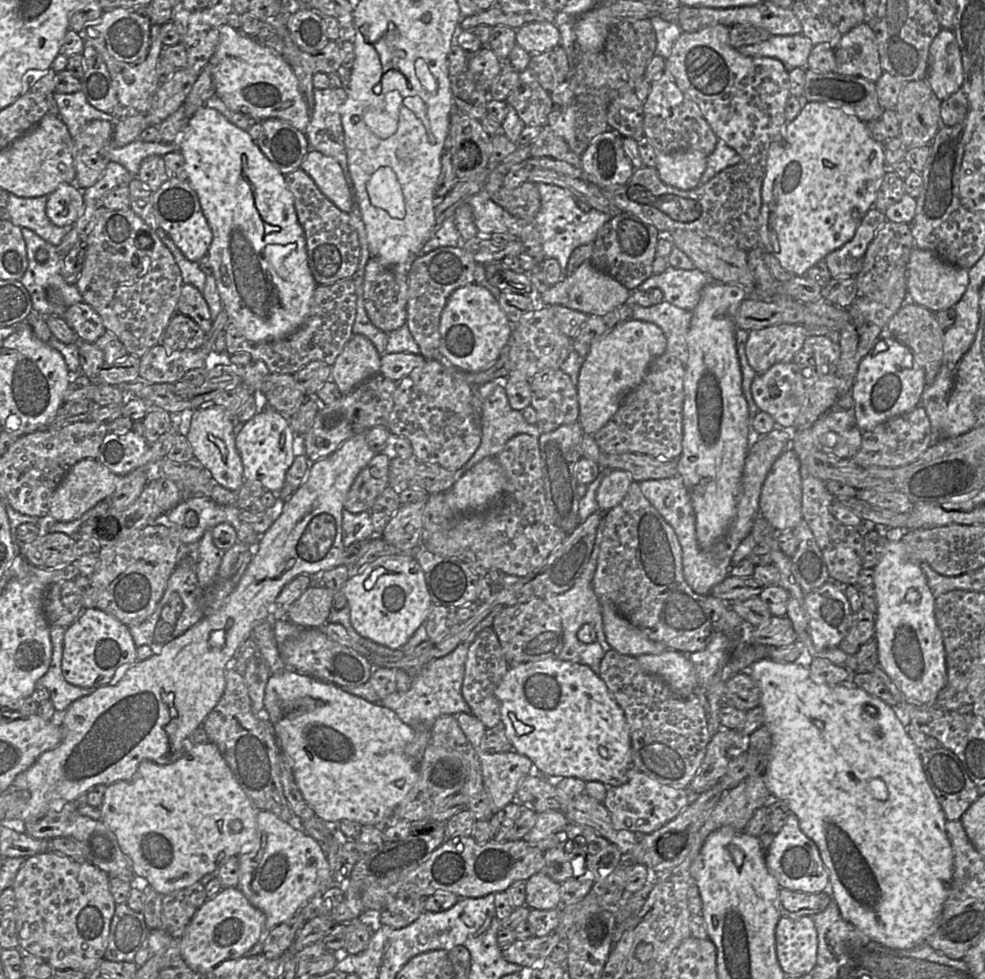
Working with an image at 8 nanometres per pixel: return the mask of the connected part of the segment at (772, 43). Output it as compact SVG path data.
M801 34L771 35L766 41L746 45L737 50L744 56L770 57L780 60L787 72L794 68L807 68L813 42Z

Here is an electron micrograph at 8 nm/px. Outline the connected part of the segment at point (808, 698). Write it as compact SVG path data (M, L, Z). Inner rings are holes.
M762 658L741 673L748 673L760 689L763 724L768 727L772 736L772 746L764 773L765 784L772 799L779 799L787 804L790 811L797 816L800 829L817 845L829 872L832 898L837 903L842 917L871 940L892 949L909 950L927 943L927 938L933 932L949 892L954 871L954 854L945 829L945 814L926 779L921 755L902 721L891 706L856 686L840 684L830 687L815 683L810 677L808 667L799 662L776 662ZM866 705L874 706L877 709L876 715L868 714L865 710Z

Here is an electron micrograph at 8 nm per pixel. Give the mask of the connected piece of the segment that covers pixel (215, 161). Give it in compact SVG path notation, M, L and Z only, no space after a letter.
M206 105L189 119L186 128L180 135L179 147L185 159L184 169L187 173L187 181L197 194L202 212L212 232L212 242L207 256L223 307L229 317L229 323L234 324L247 340L254 343L269 343L287 338L305 323L310 312L313 294L318 285L308 266L304 231L298 222L293 195L287 187L285 175L262 153L256 141L251 138L246 130L235 126L219 111Z

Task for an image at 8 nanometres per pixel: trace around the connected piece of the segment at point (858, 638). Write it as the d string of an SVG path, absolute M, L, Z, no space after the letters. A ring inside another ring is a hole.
M861 608L859 611L853 612L851 626L838 647L846 654L855 655L862 645L874 637L874 634L875 615Z

